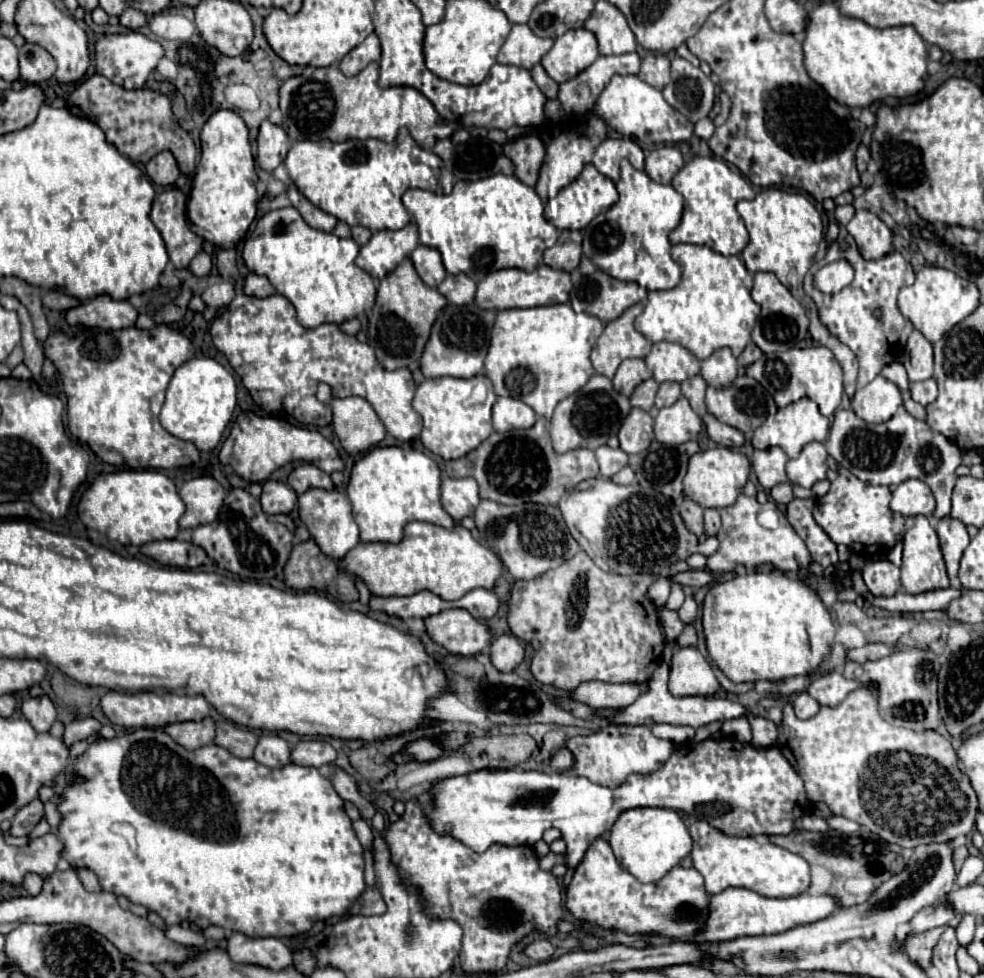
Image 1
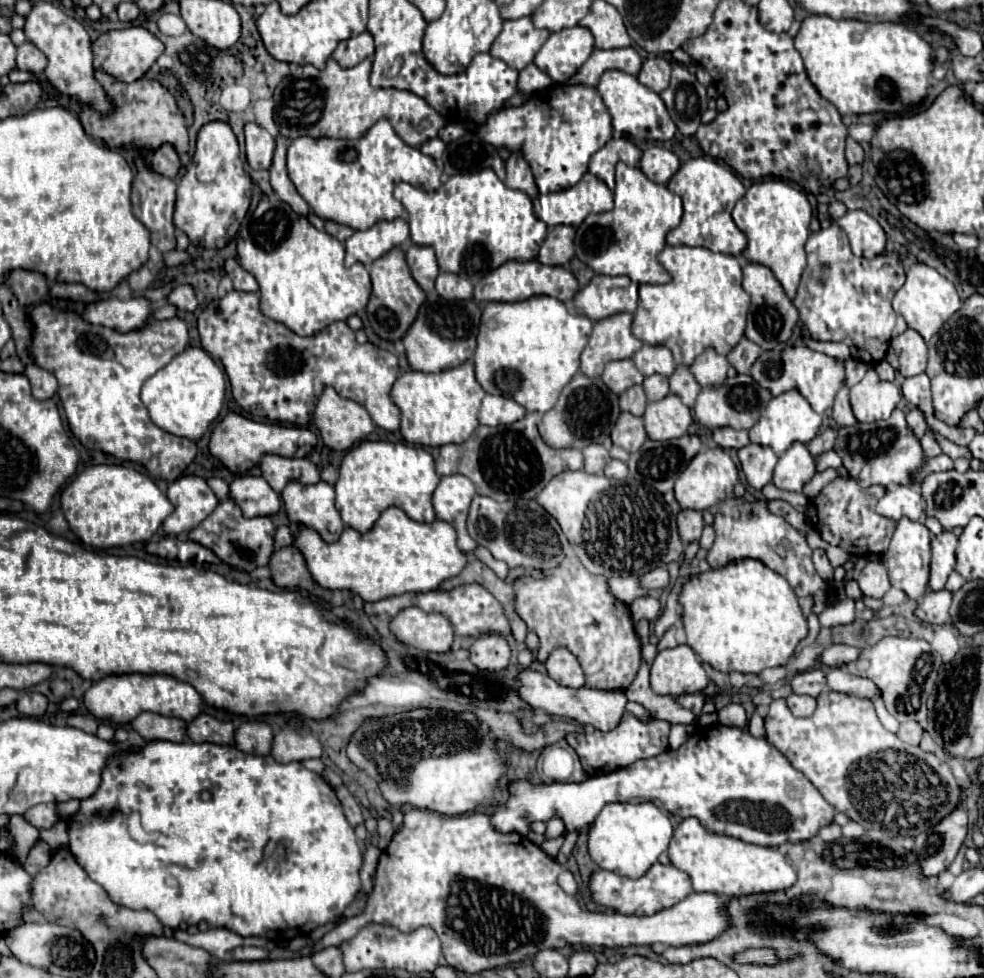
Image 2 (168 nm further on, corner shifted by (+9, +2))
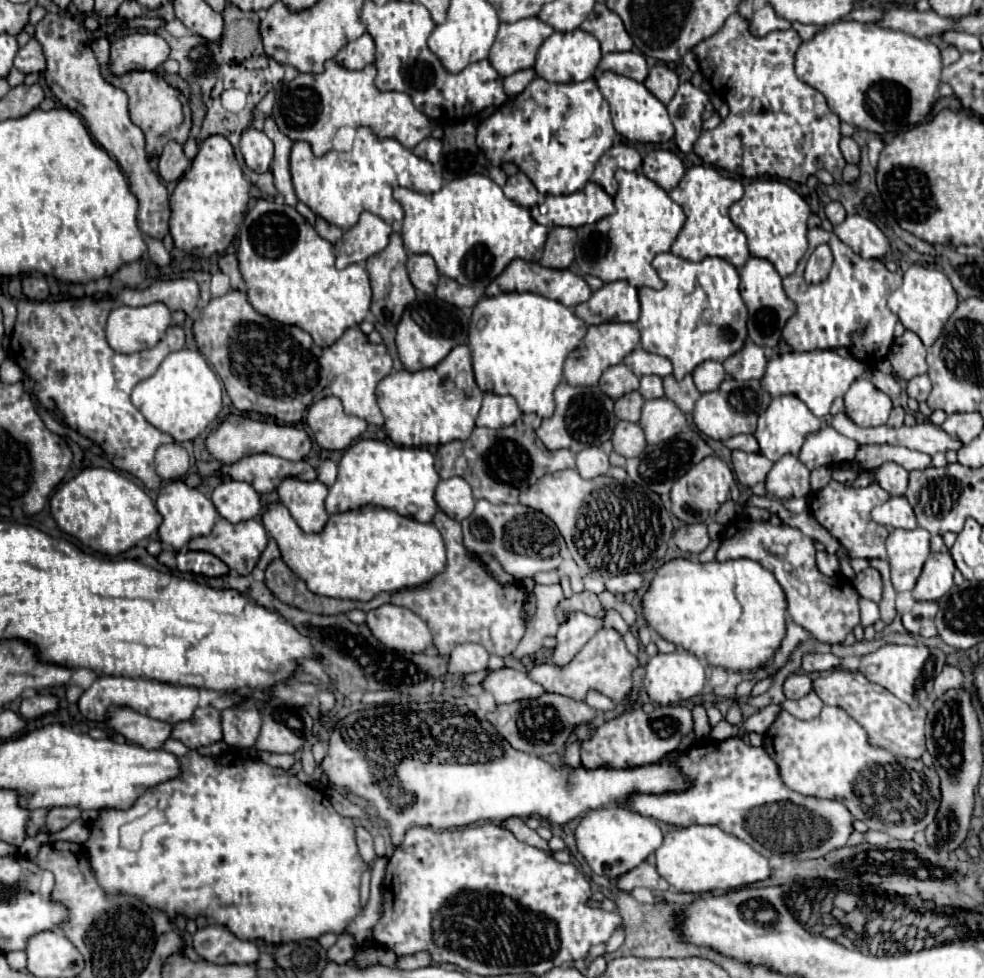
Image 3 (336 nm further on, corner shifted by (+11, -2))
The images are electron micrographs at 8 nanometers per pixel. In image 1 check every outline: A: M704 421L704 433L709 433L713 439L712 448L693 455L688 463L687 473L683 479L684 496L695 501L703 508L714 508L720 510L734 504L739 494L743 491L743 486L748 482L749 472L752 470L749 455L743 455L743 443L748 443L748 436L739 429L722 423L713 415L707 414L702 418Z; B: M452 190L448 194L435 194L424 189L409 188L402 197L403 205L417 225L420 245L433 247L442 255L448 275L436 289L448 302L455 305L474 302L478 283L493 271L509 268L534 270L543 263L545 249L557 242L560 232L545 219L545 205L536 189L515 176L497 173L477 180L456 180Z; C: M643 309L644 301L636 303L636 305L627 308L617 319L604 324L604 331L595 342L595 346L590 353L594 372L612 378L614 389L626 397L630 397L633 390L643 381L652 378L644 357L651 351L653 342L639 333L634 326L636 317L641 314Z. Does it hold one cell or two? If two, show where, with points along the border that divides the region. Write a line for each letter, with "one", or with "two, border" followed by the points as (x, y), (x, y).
A: two, border (713, 445), (717, 444), (740, 449)
B: two, border (448, 274), (459, 274), (462, 272), (477, 284)
C: two, border (643, 358), (626, 358), (617, 367), (612, 378)

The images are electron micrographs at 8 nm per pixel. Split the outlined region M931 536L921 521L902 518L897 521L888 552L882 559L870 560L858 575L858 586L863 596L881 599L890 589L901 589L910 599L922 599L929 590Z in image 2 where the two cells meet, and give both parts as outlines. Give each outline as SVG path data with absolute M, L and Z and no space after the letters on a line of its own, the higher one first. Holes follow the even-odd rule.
M899 519L888 552L883 557L891 588L901 589L910 599L922 599L929 590L931 536L930 530L921 521Z
M882 559L870 560L860 571L857 580L863 596L881 599L891 588L888 578L887 566Z

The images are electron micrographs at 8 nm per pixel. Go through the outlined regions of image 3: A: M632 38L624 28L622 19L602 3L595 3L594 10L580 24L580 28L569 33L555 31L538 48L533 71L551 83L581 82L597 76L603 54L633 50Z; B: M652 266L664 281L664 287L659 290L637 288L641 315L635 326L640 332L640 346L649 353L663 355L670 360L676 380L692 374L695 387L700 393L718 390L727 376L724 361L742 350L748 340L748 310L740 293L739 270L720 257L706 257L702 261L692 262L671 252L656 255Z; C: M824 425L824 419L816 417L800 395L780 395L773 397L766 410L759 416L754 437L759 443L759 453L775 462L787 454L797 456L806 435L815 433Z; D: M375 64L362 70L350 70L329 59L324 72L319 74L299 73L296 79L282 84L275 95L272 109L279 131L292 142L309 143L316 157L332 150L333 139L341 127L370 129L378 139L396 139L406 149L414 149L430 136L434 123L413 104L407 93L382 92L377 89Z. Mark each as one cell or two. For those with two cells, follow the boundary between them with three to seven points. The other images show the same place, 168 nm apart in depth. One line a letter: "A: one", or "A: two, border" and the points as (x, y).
A: two, border (580, 28), (589, 32), (597, 40), (603, 53)
B: two, border (723, 363), (711, 359), (704, 360), (693, 369), (692, 373)
C: one
D: one

